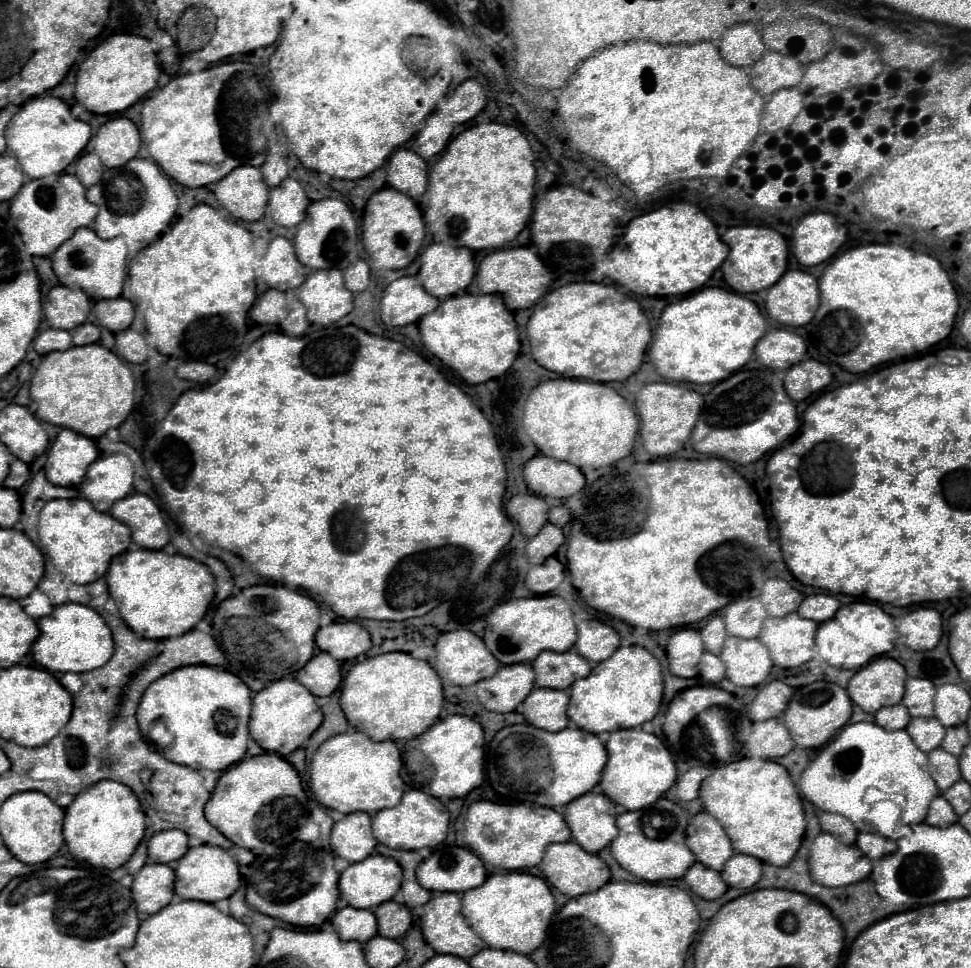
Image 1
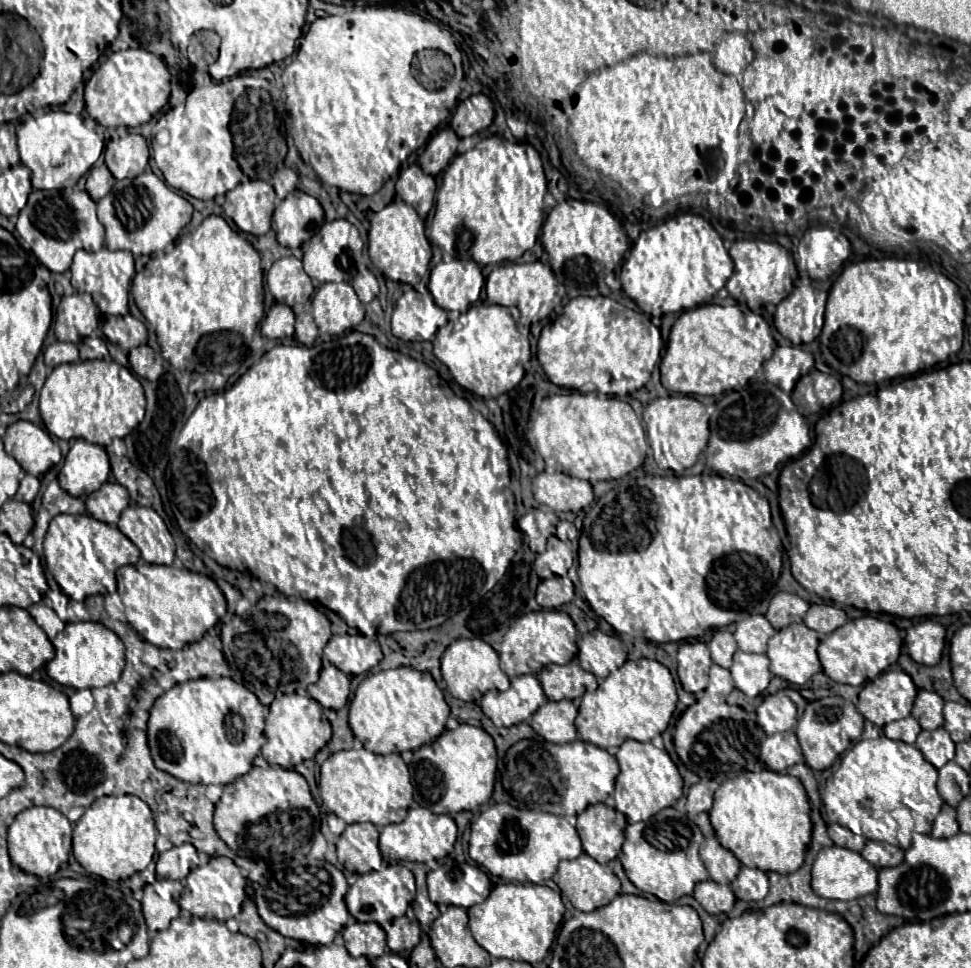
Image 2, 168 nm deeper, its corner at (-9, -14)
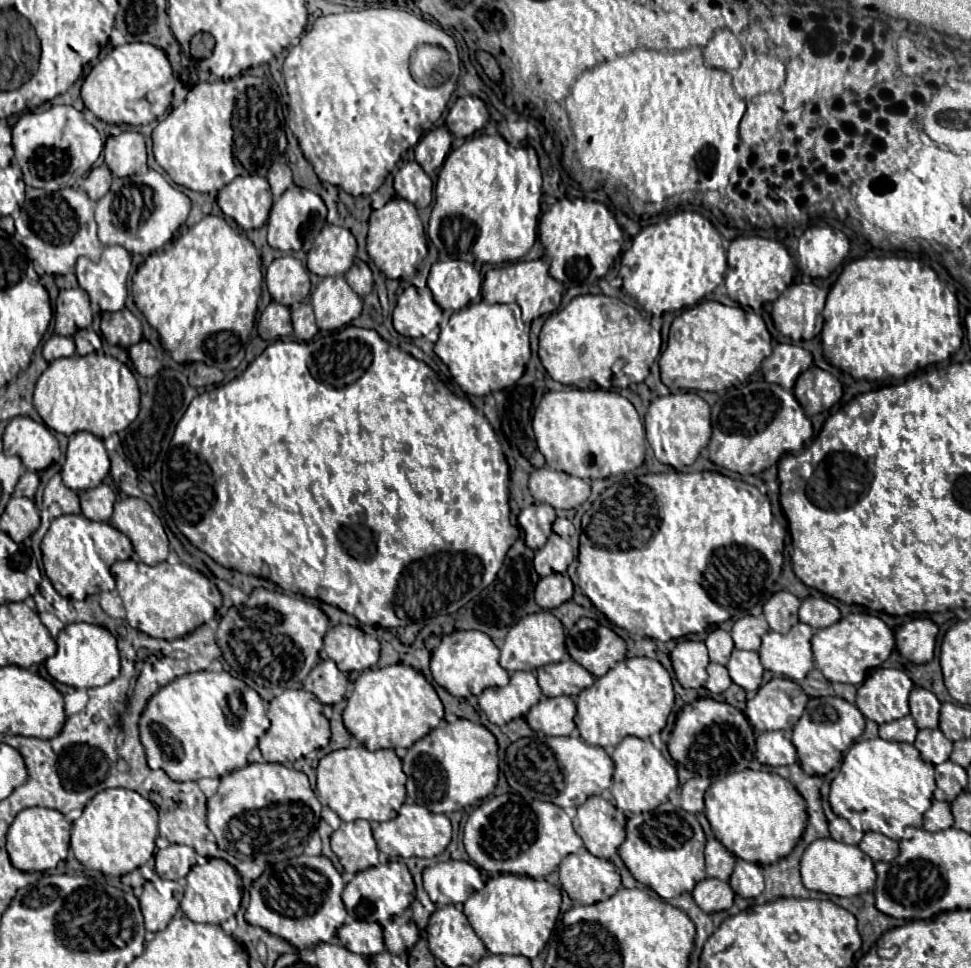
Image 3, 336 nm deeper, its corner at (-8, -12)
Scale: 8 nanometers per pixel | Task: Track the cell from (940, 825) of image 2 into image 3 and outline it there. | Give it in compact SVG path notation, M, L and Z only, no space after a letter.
M932 800L932 808L924 814L924 824L922 828L928 832L940 832L946 830L954 824L952 812L950 812L950 804L940 802L940 800Z

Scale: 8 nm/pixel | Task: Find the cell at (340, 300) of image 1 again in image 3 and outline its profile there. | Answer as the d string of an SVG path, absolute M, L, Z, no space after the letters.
M328 276L312 292L312 306L320 330L338 330L360 316L362 298L342 276Z

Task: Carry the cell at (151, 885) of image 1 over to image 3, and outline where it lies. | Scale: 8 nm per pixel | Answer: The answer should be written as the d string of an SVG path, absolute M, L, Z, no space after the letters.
M158 879L146 881L140 896L140 910L148 932L160 932L168 926L179 908L184 888L177 881Z

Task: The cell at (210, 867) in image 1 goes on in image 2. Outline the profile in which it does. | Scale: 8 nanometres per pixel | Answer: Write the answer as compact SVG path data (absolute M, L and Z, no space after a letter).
M223 856L211 858L205 866L189 872L189 876L185 878L185 890L181 894L179 906L193 916L203 916L203 918L225 922L239 914L247 896L245 886L247 886L247 880L243 878L241 870L233 864L233 860L223 858Z

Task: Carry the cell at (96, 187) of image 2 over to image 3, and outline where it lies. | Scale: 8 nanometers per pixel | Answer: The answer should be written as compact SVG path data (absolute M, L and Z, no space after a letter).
M98 166L92 168L90 174L86 176L84 190L88 192L90 200L100 200L110 190L110 184L112 184L112 172L106 166Z

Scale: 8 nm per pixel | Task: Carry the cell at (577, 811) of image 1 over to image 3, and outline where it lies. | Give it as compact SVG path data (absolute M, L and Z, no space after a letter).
M592 796L578 806L574 818L574 830L582 838L586 850L606 860L616 854L618 846L626 838L624 824L626 816L600 796Z

